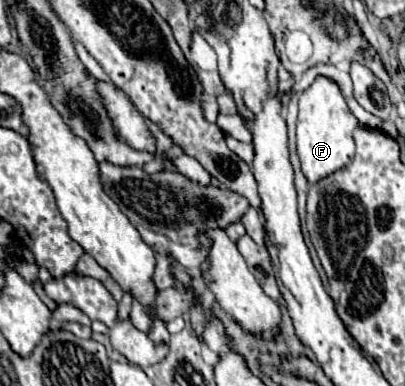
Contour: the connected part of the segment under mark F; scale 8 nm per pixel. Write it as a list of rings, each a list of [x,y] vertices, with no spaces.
[[[317,78],[299,98],[299,118],[297,118],[297,154],[301,158],[301,170],[309,184],[331,176],[339,168],[347,168],[355,156],[353,130],[357,128],[357,118],[345,104],[335,82],[329,78]]]

